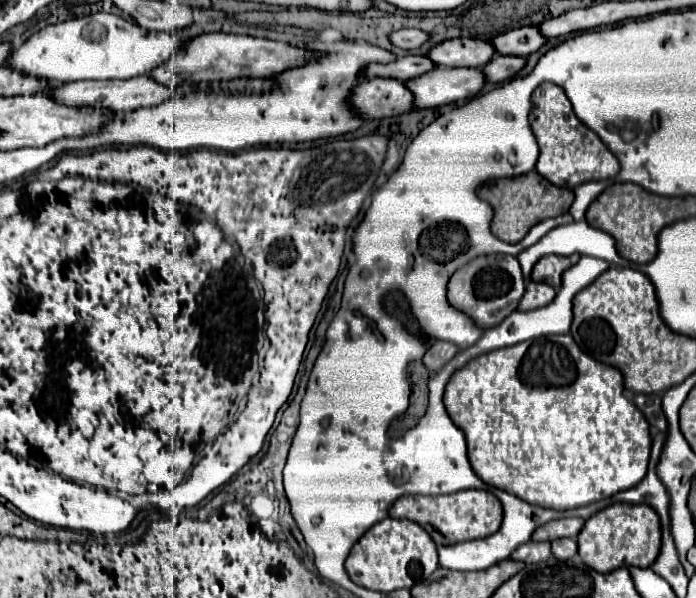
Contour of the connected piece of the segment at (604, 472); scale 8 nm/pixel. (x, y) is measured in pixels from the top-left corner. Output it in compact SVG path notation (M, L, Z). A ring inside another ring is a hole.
M545 336L537 340L525 340L517 346L493 350L487 354L481 354L467 362L463 368L459 368L447 388L445 388L445 408L457 428L463 430L465 440L467 440L467 454L469 462L475 470L475 474L489 486L495 486L499 490L505 490L513 496L521 496L521 500L529 500L529 504L541 504L543 508L555 508L555 510L569 510L577 506L587 506L591 502L597 502L601 498L613 496L625 488L633 488L633 484L639 484L647 472L647 462L649 462L649 450L651 450L651 434L649 434L649 424L645 416L637 410L633 402L629 402L623 396L623 376L617 368L601 364L593 360L591 356L583 354L575 340L571 336Z

